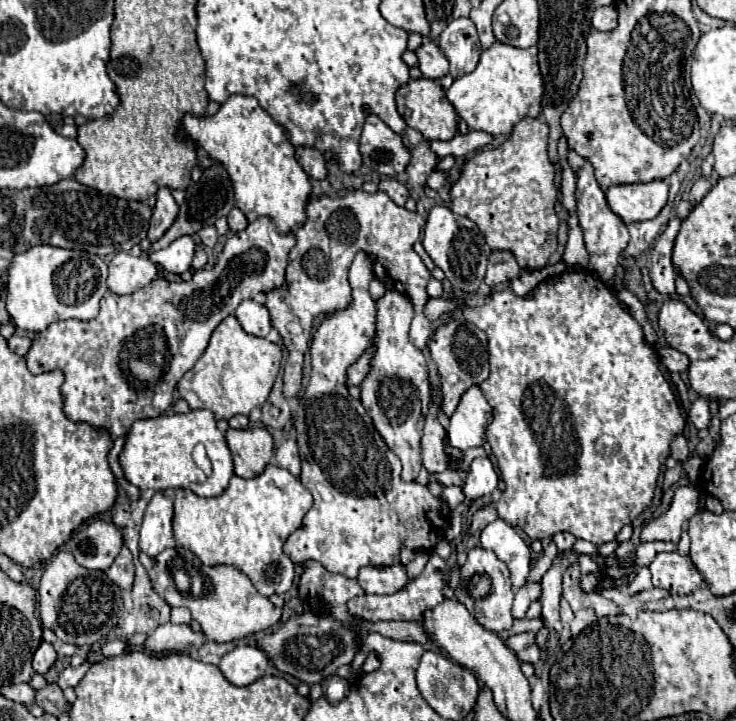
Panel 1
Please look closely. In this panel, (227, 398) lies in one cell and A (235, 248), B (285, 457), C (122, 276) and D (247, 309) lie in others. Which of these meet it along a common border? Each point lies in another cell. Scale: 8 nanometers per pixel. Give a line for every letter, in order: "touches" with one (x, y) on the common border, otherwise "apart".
A: touches (204, 350)
B: apart
C: apart
D: touches (246, 331)

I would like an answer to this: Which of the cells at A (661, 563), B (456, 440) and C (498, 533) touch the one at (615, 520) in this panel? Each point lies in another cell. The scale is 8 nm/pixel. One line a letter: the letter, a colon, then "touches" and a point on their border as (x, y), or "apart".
A: apart
B: touches (490, 407)
C: touches (514, 526)

